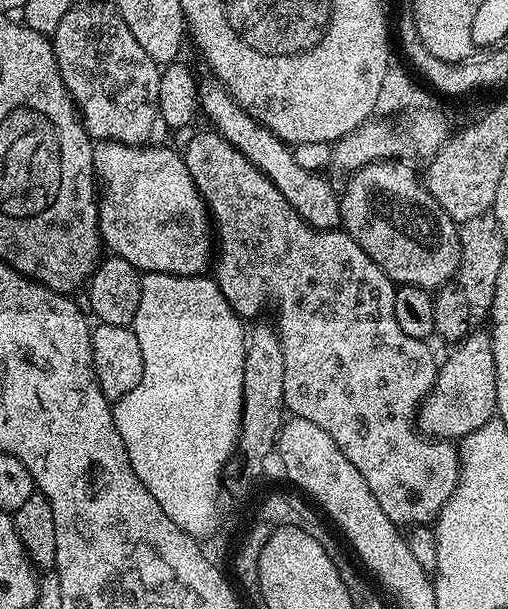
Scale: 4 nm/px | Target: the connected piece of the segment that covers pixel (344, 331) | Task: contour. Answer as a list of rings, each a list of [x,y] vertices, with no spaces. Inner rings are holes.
[[[208,131],[209,133],[197,133],[183,148],[183,156],[187,163],[187,171],[191,171],[191,179],[195,183],[197,190],[201,192],[201,198],[205,201],[205,208],[209,211],[209,216],[213,222],[215,230],[215,269],[217,265],[217,273],[215,272],[215,280],[219,291],[223,291],[223,299],[227,299],[227,303],[231,303],[233,310],[237,312],[238,317],[248,319],[248,317],[256,318],[264,305],[273,305],[273,309],[281,318],[275,321],[275,328],[281,346],[283,347],[283,399],[285,400],[286,410],[294,417],[302,417],[307,419],[307,423],[315,423],[315,427],[323,427],[323,431],[327,431],[327,435],[331,435],[331,439],[335,439],[335,443],[339,443],[339,451],[343,451],[343,455],[347,455],[347,459],[351,459],[351,463],[355,463],[355,467],[359,467],[359,475],[363,475],[363,479],[367,479],[367,487],[371,487],[371,491],[375,495],[375,499],[379,499],[379,507],[383,507],[383,511],[387,515],[387,522],[397,525],[425,525],[436,522],[438,513],[441,508],[447,503],[447,499],[451,499],[451,495],[457,486],[457,480],[461,477],[461,454],[458,446],[452,440],[442,440],[436,437],[426,436],[417,426],[418,409],[422,401],[428,396],[433,386],[437,383],[439,376],[439,361],[438,358],[433,358],[433,353],[428,349],[428,344],[419,339],[411,339],[411,335],[406,335],[399,328],[399,322],[395,319],[395,282],[391,280],[387,274],[375,263],[375,259],[371,259],[371,255],[367,255],[367,251],[363,251],[363,247],[359,247],[359,243],[355,243],[355,239],[349,233],[341,229],[316,229],[305,222],[296,211],[291,207],[291,203],[287,203],[287,199],[283,199],[283,195],[279,195],[279,187],[275,187],[275,183],[271,183],[271,179],[263,171],[259,171],[259,167],[255,167],[251,163],[251,159],[247,159],[247,155],[243,155],[243,151],[236,149],[231,143],[227,143],[227,139],[223,139],[221,134],[216,131]]]

